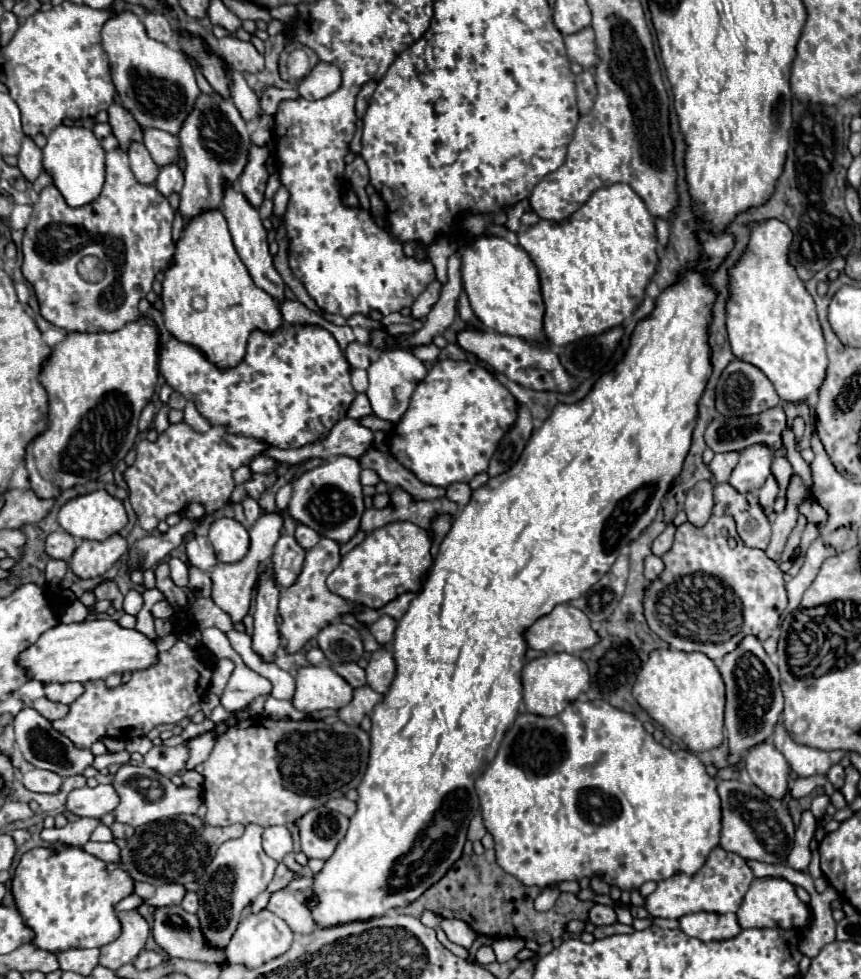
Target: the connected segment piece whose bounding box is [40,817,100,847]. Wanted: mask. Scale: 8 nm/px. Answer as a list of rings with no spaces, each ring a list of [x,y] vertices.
[[[80,817],[80,819],[72,821],[72,823],[68,823],[66,827],[62,827],[62,829],[56,829],[56,827],[44,829],[44,831],[40,833],[40,837],[42,837],[44,841],[50,841],[50,843],[60,841],[60,843],[64,843],[64,845],[78,845],[78,847],[82,847],[82,845],[86,845],[86,843],[90,841],[90,835],[92,835],[92,831],[94,831],[98,825],[100,825],[100,819]]]

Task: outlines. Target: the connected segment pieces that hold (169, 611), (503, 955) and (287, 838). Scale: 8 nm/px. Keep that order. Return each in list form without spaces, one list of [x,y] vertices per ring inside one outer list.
[[[160,601],[152,607],[152,615],[154,615],[154,619],[170,619],[174,615],[174,609],[170,607],[168,601]]]
[[[496,939],[494,945],[492,945],[498,963],[510,961],[522,947],[524,947],[524,941],[522,939]]]
[[[266,827],[262,835],[262,845],[266,855],[270,855],[276,861],[282,861],[294,849],[292,835],[286,827]]]

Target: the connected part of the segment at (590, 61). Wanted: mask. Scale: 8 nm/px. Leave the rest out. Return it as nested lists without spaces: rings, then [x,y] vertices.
[[[586,27],[574,35],[566,35],[564,37],[566,43],[566,51],[568,51],[568,59],[580,63],[582,67],[590,67],[598,63],[596,57],[596,45],[594,45],[594,31],[592,27]]]

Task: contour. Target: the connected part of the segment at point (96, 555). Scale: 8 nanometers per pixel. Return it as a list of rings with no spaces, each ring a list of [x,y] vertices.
[[[112,535],[108,541],[82,541],[72,555],[70,567],[80,579],[94,579],[104,575],[126,549],[126,539],[120,535]]]

